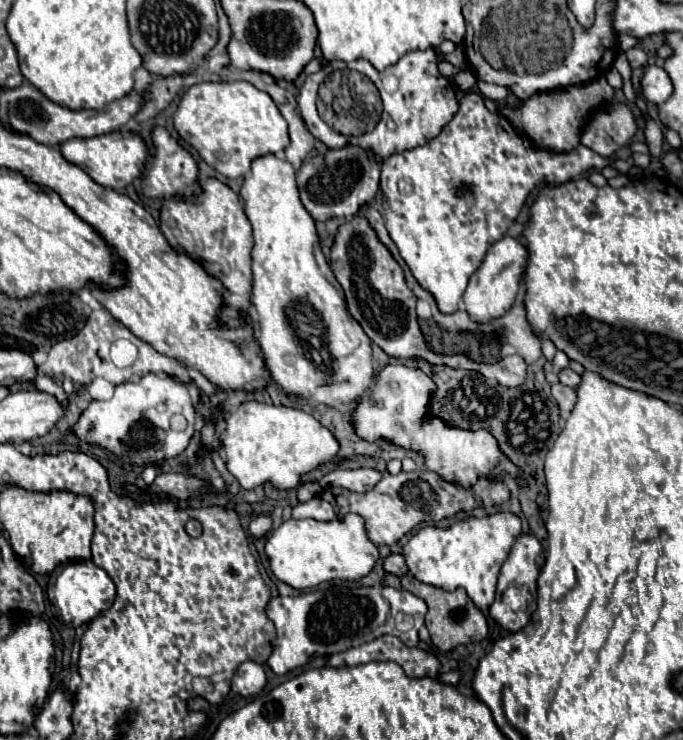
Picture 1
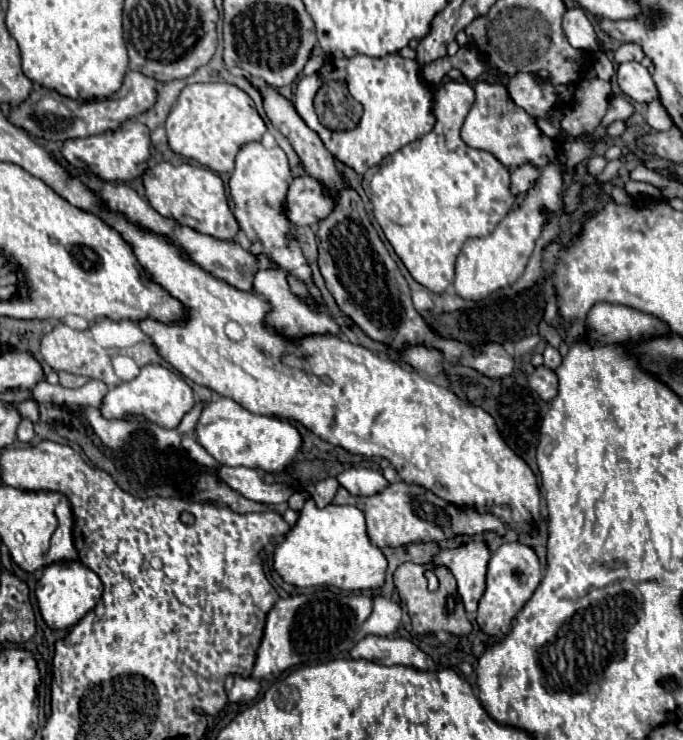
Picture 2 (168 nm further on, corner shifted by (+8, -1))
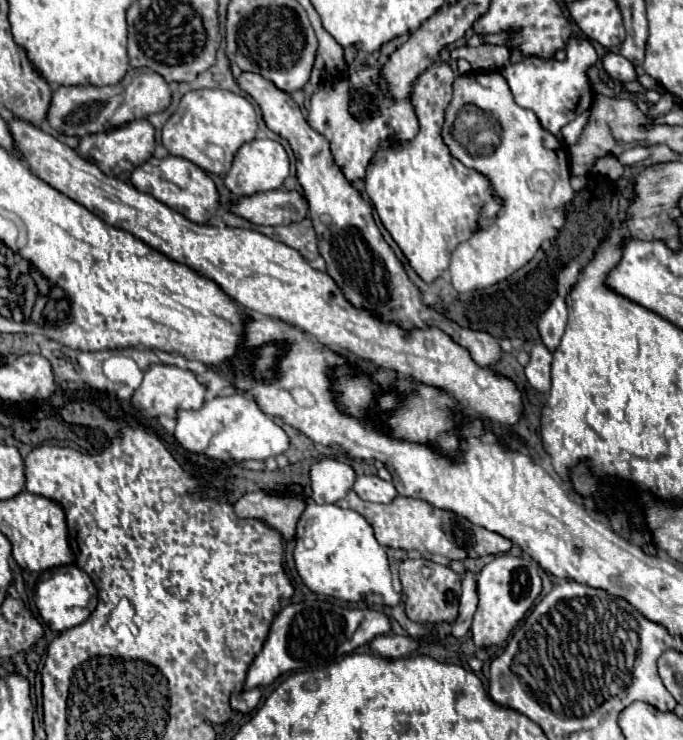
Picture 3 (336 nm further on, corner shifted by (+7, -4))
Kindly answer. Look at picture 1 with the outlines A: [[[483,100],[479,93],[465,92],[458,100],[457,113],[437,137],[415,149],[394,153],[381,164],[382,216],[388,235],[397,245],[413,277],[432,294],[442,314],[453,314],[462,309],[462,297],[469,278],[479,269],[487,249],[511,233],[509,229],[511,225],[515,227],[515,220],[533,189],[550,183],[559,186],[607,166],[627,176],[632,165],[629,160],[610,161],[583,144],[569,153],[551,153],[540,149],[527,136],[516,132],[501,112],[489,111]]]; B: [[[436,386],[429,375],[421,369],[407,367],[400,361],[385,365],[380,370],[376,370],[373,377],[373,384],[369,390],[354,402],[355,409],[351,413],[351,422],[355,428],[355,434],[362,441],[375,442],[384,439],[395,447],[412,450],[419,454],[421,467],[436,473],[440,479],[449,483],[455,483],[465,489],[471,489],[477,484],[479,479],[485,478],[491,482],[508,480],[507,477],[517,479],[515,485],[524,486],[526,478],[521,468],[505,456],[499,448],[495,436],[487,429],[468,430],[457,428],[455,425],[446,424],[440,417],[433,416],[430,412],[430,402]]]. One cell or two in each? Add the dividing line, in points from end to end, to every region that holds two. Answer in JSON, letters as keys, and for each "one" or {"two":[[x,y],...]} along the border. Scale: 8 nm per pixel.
{"A":"one","B":"one"}

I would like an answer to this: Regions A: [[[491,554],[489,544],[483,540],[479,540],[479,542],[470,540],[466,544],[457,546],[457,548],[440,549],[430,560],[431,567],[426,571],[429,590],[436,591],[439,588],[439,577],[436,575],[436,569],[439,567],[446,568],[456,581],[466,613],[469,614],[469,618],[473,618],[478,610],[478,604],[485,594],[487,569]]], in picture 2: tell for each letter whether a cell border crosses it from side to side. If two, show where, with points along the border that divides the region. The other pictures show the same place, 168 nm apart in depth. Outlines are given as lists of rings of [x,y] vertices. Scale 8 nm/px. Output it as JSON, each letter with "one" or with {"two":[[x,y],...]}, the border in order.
{"A":"one"}

